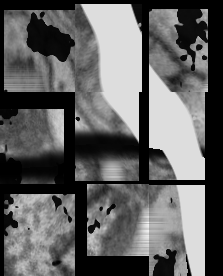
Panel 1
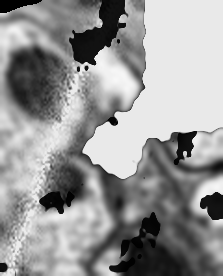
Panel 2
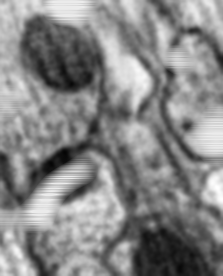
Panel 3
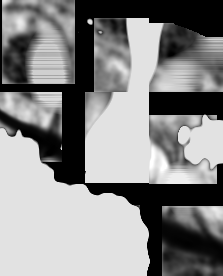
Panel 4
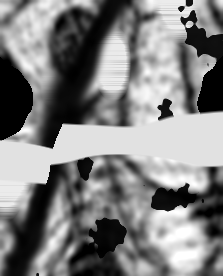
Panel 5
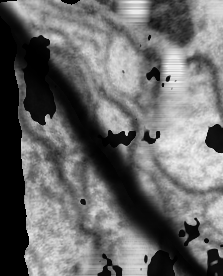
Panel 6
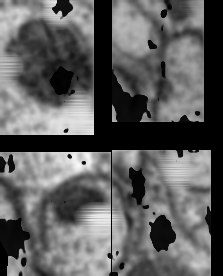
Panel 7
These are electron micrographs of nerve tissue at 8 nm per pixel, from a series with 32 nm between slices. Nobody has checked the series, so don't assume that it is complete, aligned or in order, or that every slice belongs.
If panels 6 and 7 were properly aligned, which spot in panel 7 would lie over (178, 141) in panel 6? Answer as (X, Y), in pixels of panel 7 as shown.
(177, 107)

